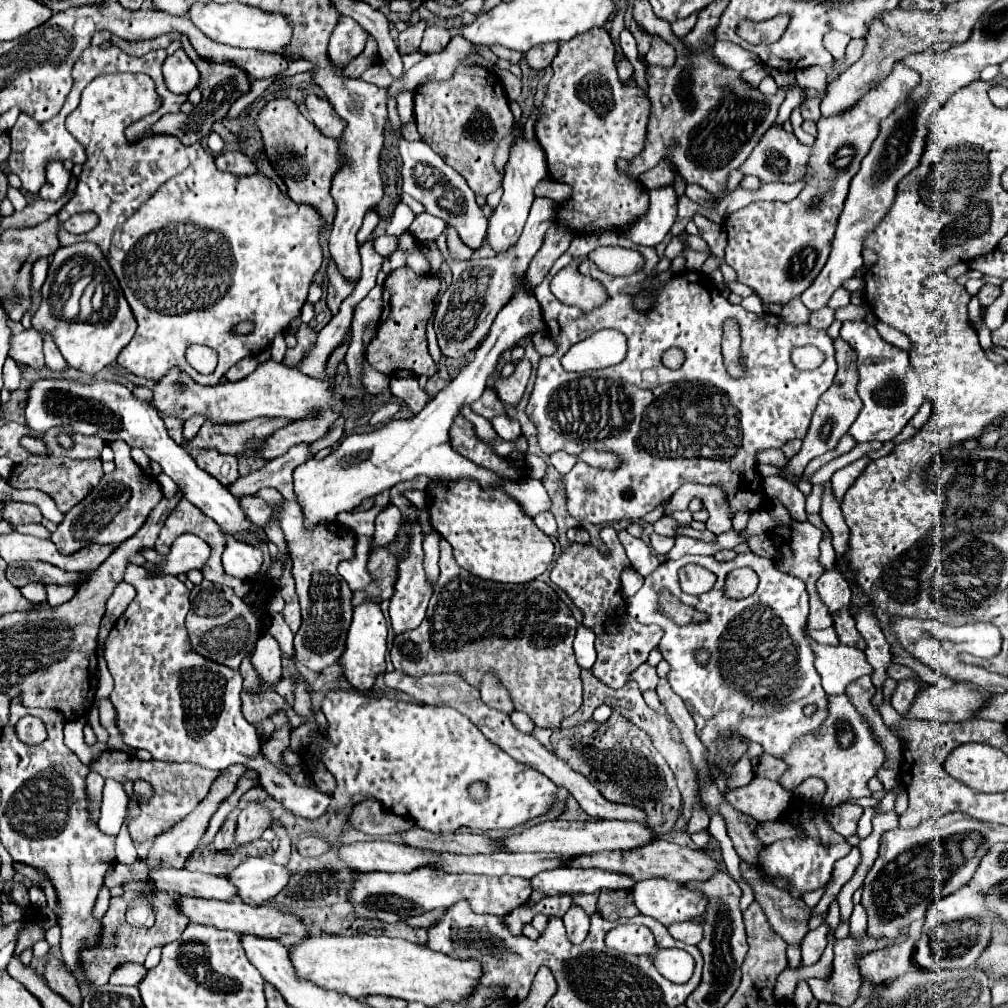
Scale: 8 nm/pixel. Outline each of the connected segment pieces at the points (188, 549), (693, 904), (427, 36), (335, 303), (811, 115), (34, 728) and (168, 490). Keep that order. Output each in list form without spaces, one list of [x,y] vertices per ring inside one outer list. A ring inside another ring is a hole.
[[[180,535],[166,555],[166,561],[160,563],[154,571],[170,575],[188,573],[190,569],[200,569],[200,565],[208,561],[210,553],[212,551],[208,549],[208,543],[204,539],[196,535]]]
[[[666,879],[638,881],[634,885],[634,903],[640,913],[658,919],[662,925],[702,919],[706,911],[706,899],[698,891]]]
[[[426,27],[424,31],[424,37],[422,37],[422,45],[420,45],[420,51],[424,55],[430,55],[430,53],[440,53],[440,49],[444,49],[450,41],[450,33],[444,29],[444,27]]]
[[[332,259],[326,271],[326,277],[328,277],[328,297],[326,297],[328,309],[332,311],[332,315],[336,315],[342,301],[354,291],[356,281],[348,281],[346,277],[340,277],[340,271],[336,269],[336,265],[332,265]]]
[[[810,97],[810,99],[802,105],[802,117],[804,117],[804,119],[818,121],[818,119],[820,119],[820,99]]]
[[[22,717],[18,723],[16,723],[16,733],[18,737],[28,743],[28,745],[36,745],[36,743],[42,743],[46,739],[46,729],[44,729],[44,723],[38,719],[38,717]]]
[[[164,472],[160,473],[156,477],[156,480],[161,485],[162,492],[167,499],[174,497],[179,490],[176,483],[174,483],[174,481],[172,481],[172,479],[170,479],[170,477],[168,477]]]

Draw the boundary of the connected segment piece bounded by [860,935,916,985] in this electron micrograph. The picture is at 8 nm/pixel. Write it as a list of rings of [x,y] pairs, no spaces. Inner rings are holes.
[[[908,935],[900,945],[890,945],[876,953],[868,953],[860,959],[860,973],[870,979],[874,985],[900,977],[912,965],[916,937]]]

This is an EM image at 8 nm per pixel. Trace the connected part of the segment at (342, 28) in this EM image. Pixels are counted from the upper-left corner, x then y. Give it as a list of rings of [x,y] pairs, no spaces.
[[[340,17],[328,43],[328,57],[338,67],[348,65],[364,49],[368,33],[350,17]]]

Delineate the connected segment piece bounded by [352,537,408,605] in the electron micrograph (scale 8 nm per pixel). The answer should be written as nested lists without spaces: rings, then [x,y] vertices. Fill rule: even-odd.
[[[398,537],[396,545],[384,545],[384,549],[372,549],[368,569],[374,575],[374,585],[362,593],[354,593],[352,605],[362,603],[364,599],[384,601],[392,597],[392,583],[396,581],[396,557],[408,549],[408,537]]]

